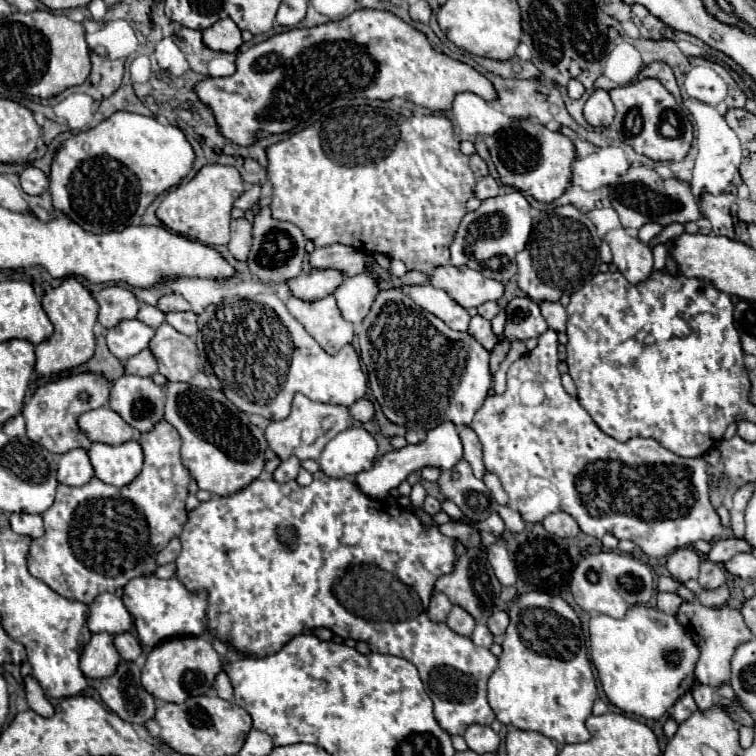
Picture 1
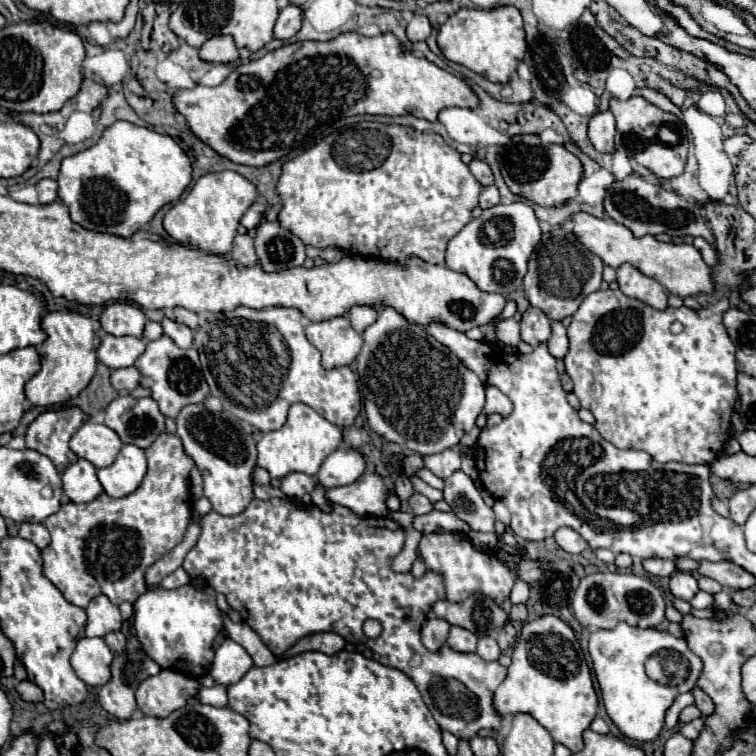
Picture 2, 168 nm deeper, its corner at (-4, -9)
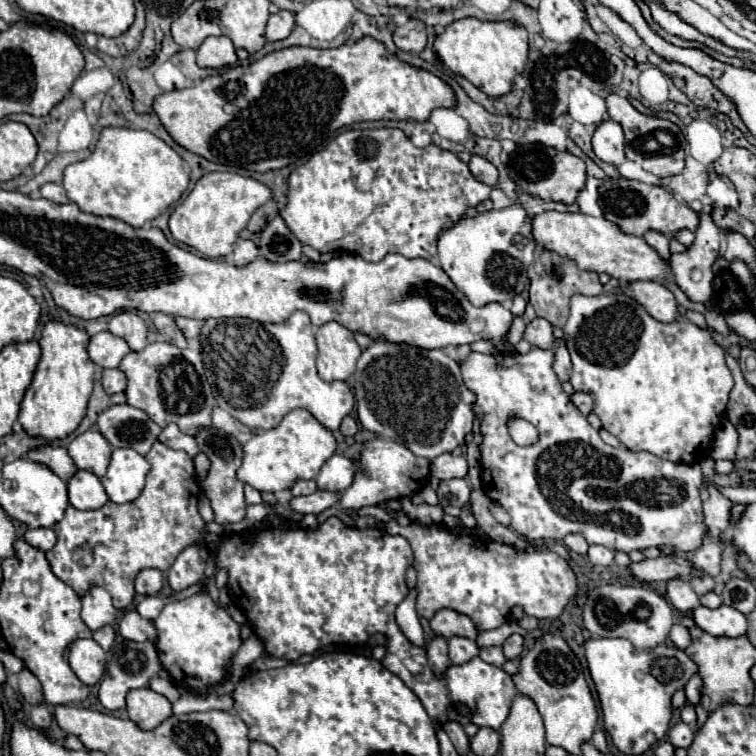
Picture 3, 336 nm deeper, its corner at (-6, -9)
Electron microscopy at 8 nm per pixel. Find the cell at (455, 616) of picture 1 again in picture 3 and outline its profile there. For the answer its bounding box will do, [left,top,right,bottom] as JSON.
[447,637,479,665]

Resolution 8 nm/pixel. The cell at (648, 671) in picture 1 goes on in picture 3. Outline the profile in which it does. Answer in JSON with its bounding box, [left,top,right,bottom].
[585,639,697,755]

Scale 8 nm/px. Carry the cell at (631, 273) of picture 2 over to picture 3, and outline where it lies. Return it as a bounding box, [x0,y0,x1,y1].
[623,281,679,323]

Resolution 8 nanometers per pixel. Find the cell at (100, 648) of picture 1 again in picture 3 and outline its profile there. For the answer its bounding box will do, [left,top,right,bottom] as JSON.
[69,639,107,685]

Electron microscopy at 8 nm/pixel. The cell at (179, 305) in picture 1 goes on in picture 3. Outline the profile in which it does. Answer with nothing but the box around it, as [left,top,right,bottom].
[177,317,201,339]

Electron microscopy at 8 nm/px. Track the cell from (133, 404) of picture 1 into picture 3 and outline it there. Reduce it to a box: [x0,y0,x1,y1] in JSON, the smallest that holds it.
[97,403,161,455]

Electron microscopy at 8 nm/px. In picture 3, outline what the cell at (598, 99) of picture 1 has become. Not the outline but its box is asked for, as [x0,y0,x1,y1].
[593,119,625,165]

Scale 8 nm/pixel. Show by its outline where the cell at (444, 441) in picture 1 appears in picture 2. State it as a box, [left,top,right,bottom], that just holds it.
[327,471,389,517]

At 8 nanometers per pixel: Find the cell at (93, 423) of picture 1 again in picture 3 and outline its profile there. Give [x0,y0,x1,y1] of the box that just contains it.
[67,429,111,477]

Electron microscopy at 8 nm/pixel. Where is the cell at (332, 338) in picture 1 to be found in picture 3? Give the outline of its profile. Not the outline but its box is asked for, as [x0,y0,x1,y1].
[317,321,361,381]

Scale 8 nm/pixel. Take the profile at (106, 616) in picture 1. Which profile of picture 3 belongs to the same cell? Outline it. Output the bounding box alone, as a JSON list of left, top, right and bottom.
[81,587,119,631]

